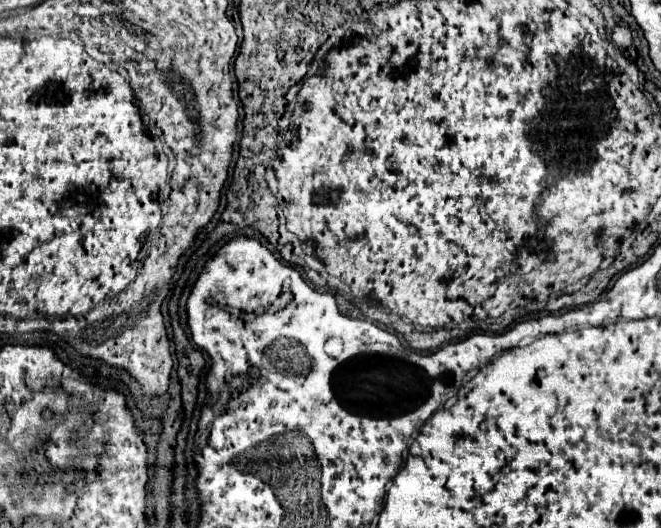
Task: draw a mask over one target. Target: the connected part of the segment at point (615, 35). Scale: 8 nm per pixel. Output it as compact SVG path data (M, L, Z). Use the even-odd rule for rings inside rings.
M617 22L611 32L609 32L609 38L617 44L617 46L629 46L633 40L631 40L631 30L625 22Z

